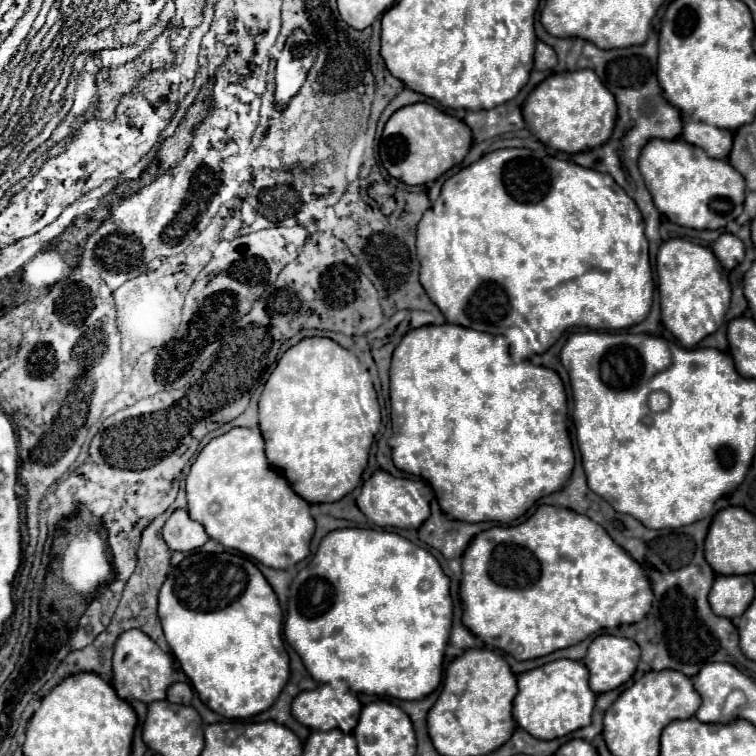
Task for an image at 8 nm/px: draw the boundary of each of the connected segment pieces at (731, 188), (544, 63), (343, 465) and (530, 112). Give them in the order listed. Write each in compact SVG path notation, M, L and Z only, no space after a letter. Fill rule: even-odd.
M680 137L674 141L662 141L662 139L648 141L642 147L638 167L646 181L648 191L652 193L654 205L662 215L666 215L676 225L690 229L722 229L726 227L728 221L736 219L742 213L746 197L746 181L742 181L742 175L736 169L730 169L728 161L706 157L702 149L698 149L696 145L686 145L686 141L682 141Z
M538 41L536 55L534 55L534 69L538 69L538 71L552 71L556 67L556 63L558 63L556 51L550 45Z
M304 337L282 355L260 395L258 416L270 465L282 471L292 489L308 503L338 501L362 482L370 445L380 427L380 405L368 369L334 339Z
M592 69L554 73L530 93L524 105L524 119L544 145L566 153L580 153L608 141L614 129L616 101ZM538 123L542 123L542 129L538 129Z

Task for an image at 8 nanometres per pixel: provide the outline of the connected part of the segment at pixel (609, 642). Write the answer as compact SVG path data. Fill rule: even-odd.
M598 635L584 657L594 693L606 693L626 683L640 659L638 643L616 635Z

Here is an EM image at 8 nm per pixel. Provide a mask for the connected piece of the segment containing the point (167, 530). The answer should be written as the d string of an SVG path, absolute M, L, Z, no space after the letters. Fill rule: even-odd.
M176 509L164 525L164 541L172 551L190 551L208 541L204 527L186 509Z

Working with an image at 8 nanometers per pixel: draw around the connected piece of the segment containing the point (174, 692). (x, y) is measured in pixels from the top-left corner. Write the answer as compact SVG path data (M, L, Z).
M174 683L174 685L170 685L166 699L172 701L172 703L190 705L190 701L192 701L192 687L188 683Z

